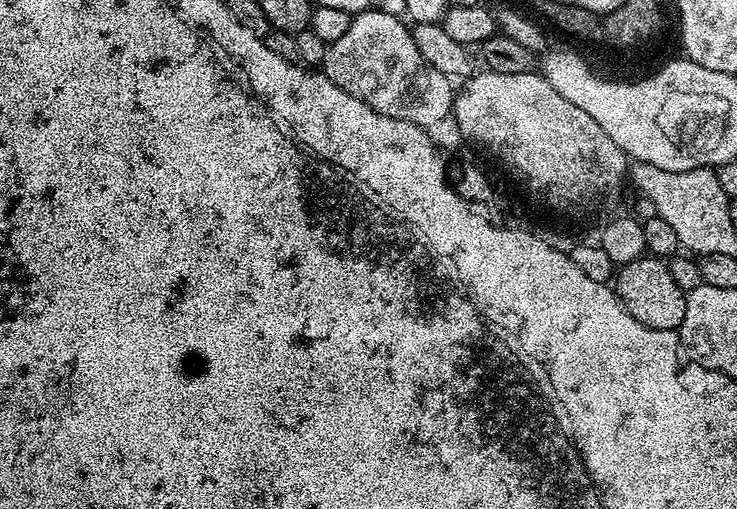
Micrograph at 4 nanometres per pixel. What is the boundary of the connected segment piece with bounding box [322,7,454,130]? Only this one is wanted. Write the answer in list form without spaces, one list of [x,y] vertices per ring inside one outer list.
[[[371,7],[367,12],[353,15],[350,30],[346,30],[346,34],[338,38],[338,42],[328,45],[322,71],[326,78],[330,78],[330,82],[334,82],[334,86],[346,90],[346,94],[354,94],[354,98],[378,110],[378,114],[405,120],[425,130],[431,129],[431,124],[440,124],[452,116],[453,81],[442,74],[442,70],[434,70],[434,66],[430,66],[430,62],[422,58],[422,50],[418,50],[412,37],[412,28],[401,17],[382,14],[377,8]]]

